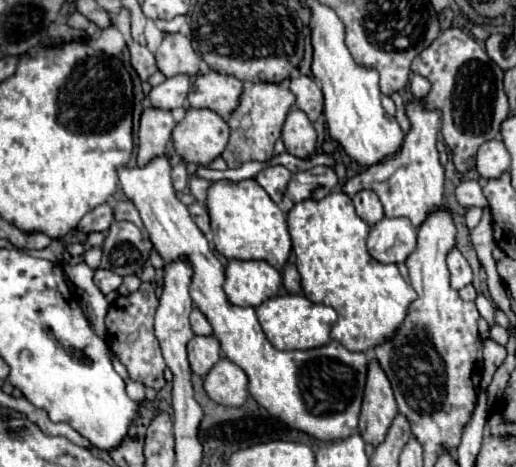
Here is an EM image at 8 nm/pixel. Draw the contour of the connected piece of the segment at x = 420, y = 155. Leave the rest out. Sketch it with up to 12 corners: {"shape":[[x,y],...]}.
{"shape":[[404,104],[402,148],[350,178],[416,228],[444,200],[440,110]]}

